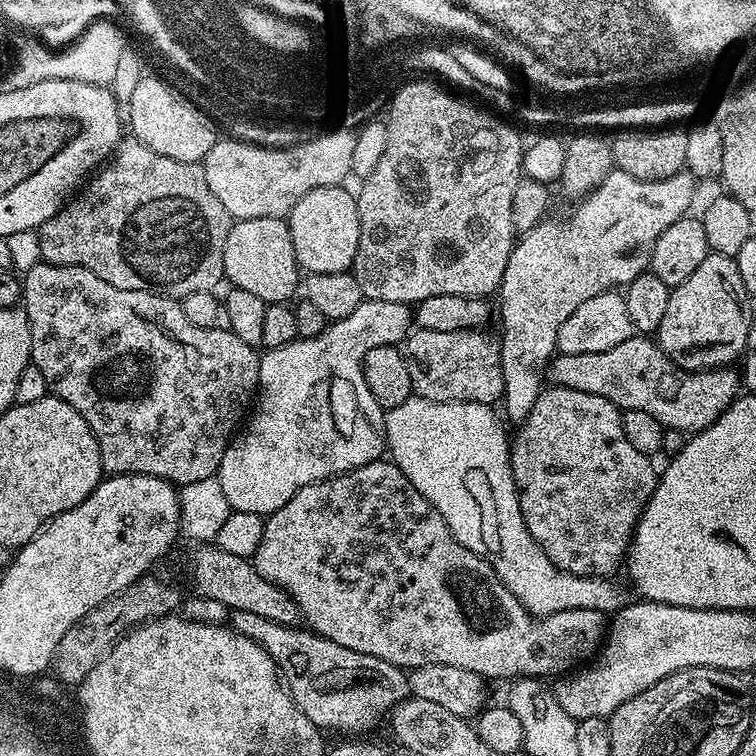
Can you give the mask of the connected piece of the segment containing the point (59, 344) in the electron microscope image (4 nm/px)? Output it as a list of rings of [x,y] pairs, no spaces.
[[[41,262],[33,266],[29,272],[23,273],[22,283],[24,285],[22,307],[30,322],[30,338],[32,339],[30,362],[38,366],[38,370],[42,370],[48,383],[49,393],[62,402],[74,406],[74,410],[78,410],[78,414],[86,418],[90,430],[96,435],[105,473],[113,476],[153,476],[168,480],[174,486],[202,482],[202,478],[210,478],[219,473],[222,454],[228,449],[234,433],[241,427],[258,392],[260,356],[257,349],[242,342],[242,338],[238,338],[227,327],[203,328],[192,325],[173,297],[162,296],[158,292],[118,290],[118,286],[110,286],[110,282],[98,278],[96,273],[77,264]]]

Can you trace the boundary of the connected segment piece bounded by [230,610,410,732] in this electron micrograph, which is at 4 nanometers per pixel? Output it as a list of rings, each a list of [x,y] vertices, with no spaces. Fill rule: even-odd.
[[[250,610],[232,612],[230,627],[246,638],[256,640],[267,650],[270,658],[274,658],[276,667],[287,687],[292,701],[321,730],[333,728],[336,732],[368,732],[380,719],[385,719],[396,705],[409,699],[408,676],[405,669],[398,664],[391,664],[377,656],[362,654],[358,650],[350,650],[346,646],[338,646],[338,642],[318,636],[304,626],[279,624],[266,618],[258,618],[258,614],[250,614]]]

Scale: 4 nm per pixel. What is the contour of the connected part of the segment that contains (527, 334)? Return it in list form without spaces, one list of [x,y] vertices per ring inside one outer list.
[[[613,170],[598,185],[598,187],[589,192],[587,196],[579,201],[580,204],[565,220],[551,220],[545,218],[539,224],[534,226],[534,230],[523,233],[512,245],[512,253],[506,262],[506,274],[502,274],[502,282],[498,289],[498,297],[500,296],[500,328],[504,331],[504,337],[499,337],[500,346],[500,365],[502,366],[502,378],[504,379],[504,395],[502,397],[502,405],[504,404],[503,415],[513,420],[513,425],[519,426],[530,414],[530,409],[534,407],[534,402],[538,398],[538,394],[542,390],[540,384],[540,371],[549,367],[550,361],[557,355],[556,339],[558,338],[558,330],[562,330],[562,322],[566,322],[566,318],[570,318],[570,314],[574,314],[574,310],[578,310],[578,306],[582,306],[582,302],[586,302],[586,298],[594,298],[598,294],[609,290],[619,289],[621,286],[627,286],[630,282],[634,282],[634,278],[638,278],[646,271],[649,271],[652,263],[652,250],[654,242],[658,240],[662,234],[662,230],[666,230],[666,226],[672,226],[674,222],[678,222],[683,216],[689,215],[692,199],[696,196],[697,177],[693,176],[687,170],[675,172],[673,176],[667,176],[661,180],[639,180],[630,174],[619,170]]]

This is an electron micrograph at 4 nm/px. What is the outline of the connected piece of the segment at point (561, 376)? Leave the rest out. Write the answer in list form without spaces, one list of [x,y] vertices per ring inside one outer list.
[[[633,334],[626,342],[618,342],[618,346],[598,354],[557,355],[551,361],[551,372],[557,385],[598,394],[598,398],[606,398],[621,410],[646,410],[646,414],[654,414],[665,428],[685,434],[709,428],[742,392],[742,376],[735,367],[685,372],[660,349],[655,339],[640,334]]]

